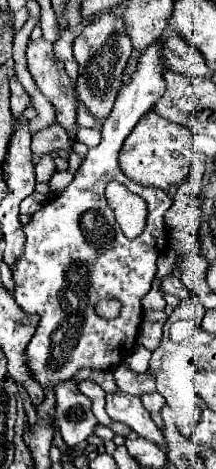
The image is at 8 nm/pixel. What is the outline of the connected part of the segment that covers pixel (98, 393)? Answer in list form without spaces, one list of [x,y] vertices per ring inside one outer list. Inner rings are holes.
[[[82,380],[82,382],[78,382],[78,390],[86,396],[86,398],[90,398],[90,402],[92,402],[92,414],[96,416],[96,420],[98,420],[98,424],[102,424],[102,426],[112,426],[112,418],[106,414],[106,410],[104,410],[104,390],[96,384],[96,382],[92,382],[92,380]]]

